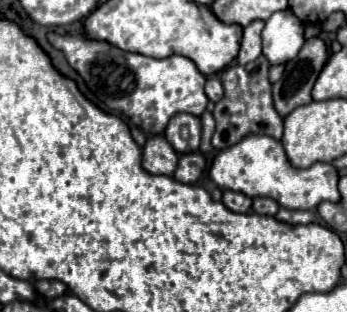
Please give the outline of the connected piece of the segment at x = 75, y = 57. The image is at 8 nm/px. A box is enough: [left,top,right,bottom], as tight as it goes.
[47,33,209,135]

